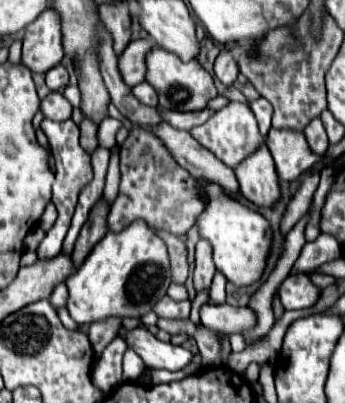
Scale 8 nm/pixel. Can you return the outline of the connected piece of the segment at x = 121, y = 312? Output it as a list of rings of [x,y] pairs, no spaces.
[[[134,221],[120,233],[106,237],[90,251],[86,261],[68,279],[68,313],[80,325],[92,325],[108,317],[142,319],[166,295],[170,277],[168,251],[144,221]]]

